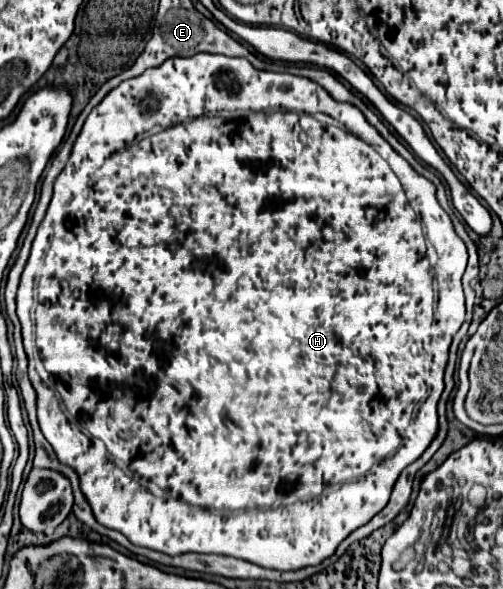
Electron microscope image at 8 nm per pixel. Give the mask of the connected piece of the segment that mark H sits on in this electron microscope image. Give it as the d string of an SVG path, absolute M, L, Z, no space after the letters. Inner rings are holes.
M201 53L189 59L185 57L167 59L161 67L149 69L139 77L123 81L89 113L83 125L83 131L75 141L71 157L63 173L55 181L51 205L47 209L43 223L39 225L37 237L31 247L29 263L26 264L21 275L19 285L23 285L21 287L23 293L19 297L19 315L25 315L25 319L27 315L27 321L24 321L23 318L23 321L20 322L21 333L29 364L28 376L37 391L37 417L39 417L41 431L45 439L51 443L51 447L55 449L59 461L77 471L81 491L85 499L89 501L97 523L101 523L103 527L121 531L133 545L161 551L167 555L213 553L213 555L237 557L237 559L255 563L259 567L265 567L265 569L297 571L303 567L319 565L327 557L331 557L337 545L349 533L369 523L387 505L391 489L399 473L421 457L421 453L431 445L431 441L435 439L439 431L437 403L445 389L443 373L445 373L445 365L449 357L449 345L453 341L453 335L459 331L465 319L465 299L463 299L461 277L467 267L467 249L465 249L465 243L457 237L449 215L439 205L435 197L435 185L429 179L421 177L399 153L395 153L385 143L387 141L367 122L357 107L347 102L335 101L315 81L297 77L291 73L259 71L243 57L235 59L235 57L209 55L209 53ZM29 330L35 330L35 336L34 334L31 336ZM61 403L65 403L69 413L61 409Z

